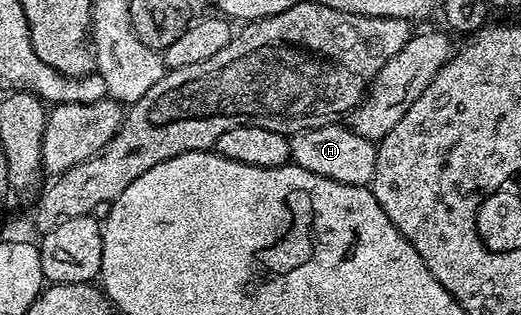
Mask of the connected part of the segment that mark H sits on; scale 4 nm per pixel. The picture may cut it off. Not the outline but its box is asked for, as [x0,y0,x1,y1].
[288,123,377,186]

